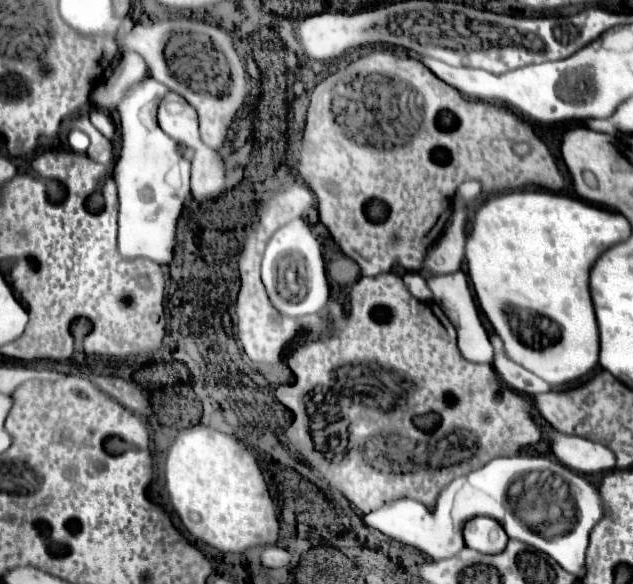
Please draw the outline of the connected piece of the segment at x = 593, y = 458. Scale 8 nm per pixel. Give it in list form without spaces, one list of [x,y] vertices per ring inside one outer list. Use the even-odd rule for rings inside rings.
[[[538,416],[540,424],[548,430],[548,438],[552,440],[552,452],[564,466],[572,468],[580,474],[596,474],[596,472],[608,472],[614,468],[614,452],[610,452],[606,446],[592,442],[588,438],[580,436],[568,436],[554,428],[550,428],[542,416]]]

